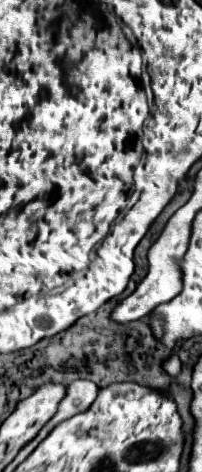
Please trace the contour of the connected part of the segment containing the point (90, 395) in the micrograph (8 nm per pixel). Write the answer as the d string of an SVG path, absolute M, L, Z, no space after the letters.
M82 379L80 381L72 381L66 387L66 395L60 401L60 407L58 407L54 417L58 421L64 421L70 415L86 411L94 403L96 395L98 395L98 387L92 381L82 381Z

